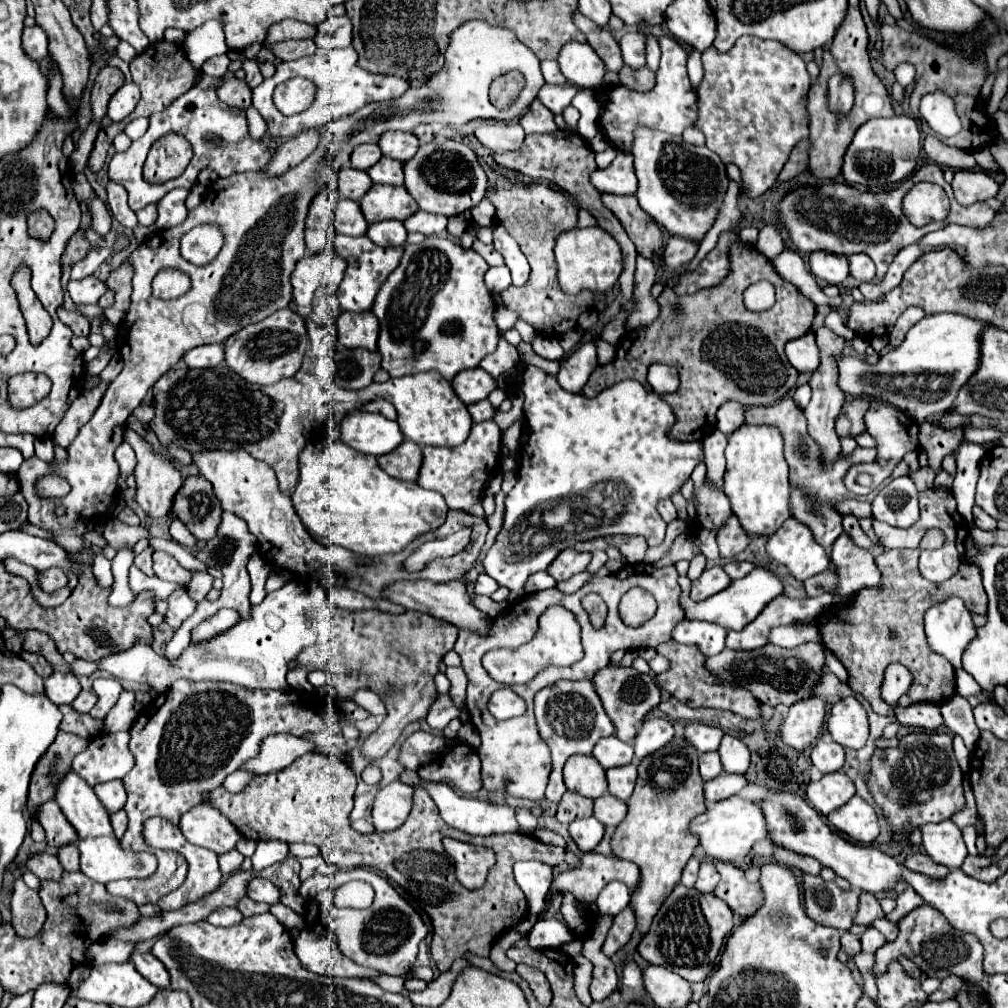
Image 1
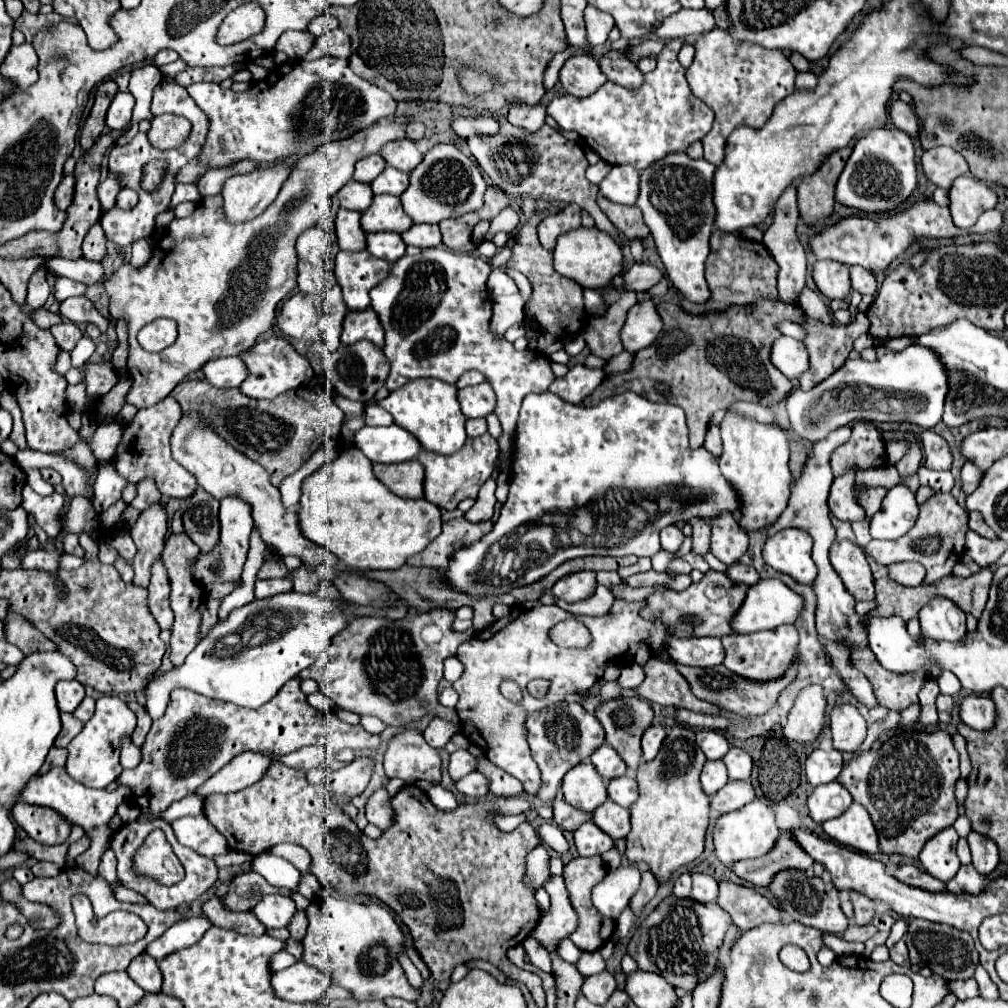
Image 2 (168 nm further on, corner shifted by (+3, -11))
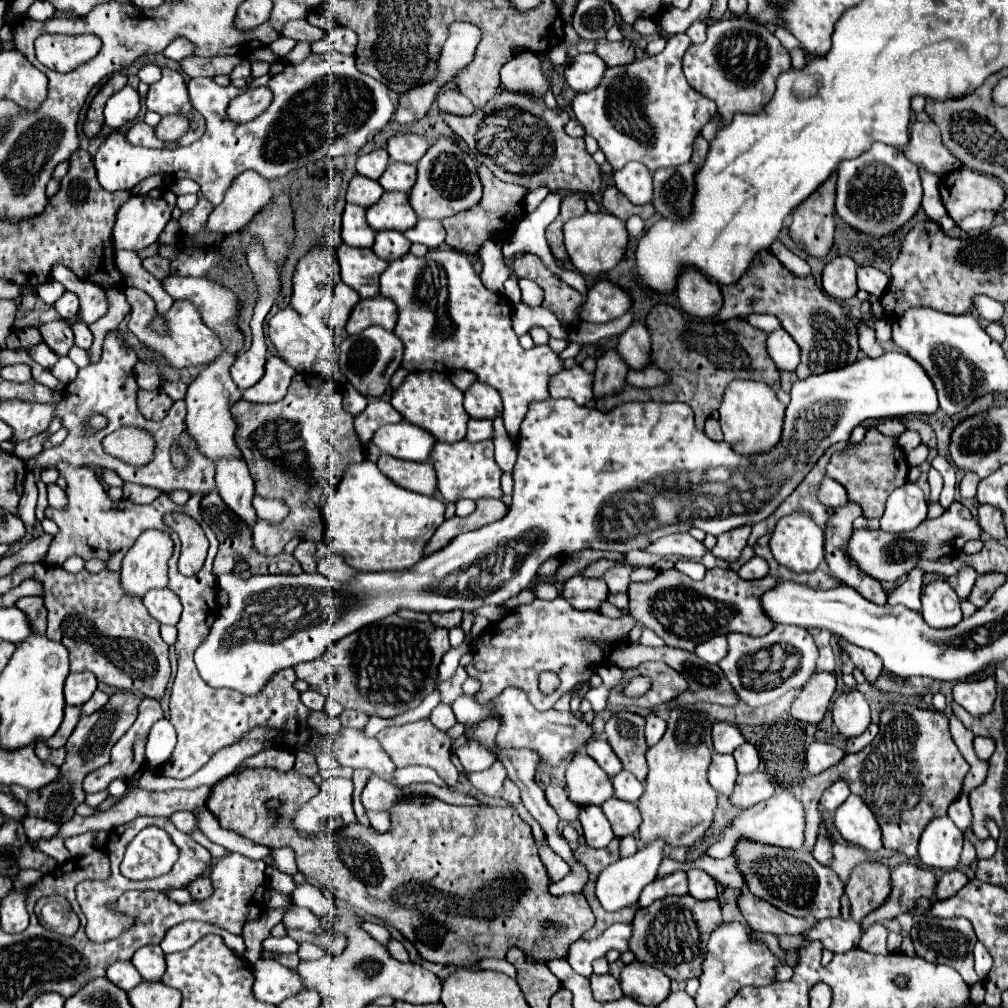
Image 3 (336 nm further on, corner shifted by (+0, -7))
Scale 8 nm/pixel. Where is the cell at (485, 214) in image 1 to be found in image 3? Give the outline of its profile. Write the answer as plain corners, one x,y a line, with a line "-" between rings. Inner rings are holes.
487,242
479,250
479,254
481,254
481,262
483,262
483,272
481,272
483,284
493,292
503,294
503,282
507,278
511,278
511,268
503,258
501,242

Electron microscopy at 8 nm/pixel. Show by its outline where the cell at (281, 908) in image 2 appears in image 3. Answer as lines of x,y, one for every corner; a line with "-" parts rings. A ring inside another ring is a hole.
291,906
289,912
283,918
283,924
287,928
297,928
297,930
305,930
305,932
317,932
317,928
321,928
321,920
307,908
299,908
299,906

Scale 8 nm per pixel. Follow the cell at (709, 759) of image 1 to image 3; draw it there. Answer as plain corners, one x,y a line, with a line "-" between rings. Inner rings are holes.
713,754
713,762
709,766
709,784
725,796
731,796
735,780
737,780
737,766
731,754

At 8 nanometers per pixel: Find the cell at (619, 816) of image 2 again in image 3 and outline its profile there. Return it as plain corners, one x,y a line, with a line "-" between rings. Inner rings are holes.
609,798
605,804
601,804
607,820
611,822
611,828
617,838
625,838
629,834
635,834
641,824
641,814
633,802
625,802
619,798

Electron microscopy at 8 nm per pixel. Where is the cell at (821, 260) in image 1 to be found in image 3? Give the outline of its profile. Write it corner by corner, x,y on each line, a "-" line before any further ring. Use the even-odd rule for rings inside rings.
849,256
833,258
823,270
823,290
835,300
849,300
857,294
857,264

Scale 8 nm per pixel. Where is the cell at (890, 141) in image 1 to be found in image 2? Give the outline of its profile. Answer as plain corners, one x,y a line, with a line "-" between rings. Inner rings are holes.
874,128
854,146
844,172
836,184
836,200
862,212
890,212
916,188
916,162
912,136
896,128
-
890,158
890,172
888,172

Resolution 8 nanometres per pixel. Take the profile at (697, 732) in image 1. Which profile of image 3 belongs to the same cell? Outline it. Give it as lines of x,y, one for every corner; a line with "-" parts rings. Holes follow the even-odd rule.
713,722
713,746
719,754
731,754
737,746
745,742
743,734
735,724
727,722

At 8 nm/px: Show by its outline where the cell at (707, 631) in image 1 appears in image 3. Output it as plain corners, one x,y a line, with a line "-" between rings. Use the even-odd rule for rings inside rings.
715,636
715,638
699,644
699,646
695,648
695,654
697,654
701,660
709,662
709,664
717,664
717,662
719,662
721,658
725,658
725,654
727,654
727,638
725,638
725,636

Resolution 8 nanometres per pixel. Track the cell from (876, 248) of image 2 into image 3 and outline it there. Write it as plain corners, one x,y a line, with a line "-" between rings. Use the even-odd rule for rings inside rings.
979,210
977,214
973,216
967,216
963,222
961,222
961,230
963,232
969,232
969,230
989,230
991,224
995,220
995,214
993,212
983,212

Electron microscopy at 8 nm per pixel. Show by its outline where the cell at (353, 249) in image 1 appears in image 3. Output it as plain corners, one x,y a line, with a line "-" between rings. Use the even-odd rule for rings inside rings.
341,244
337,248
341,262
341,280
359,292
361,298
379,294
379,276
387,268
387,262
377,258
371,248
353,248

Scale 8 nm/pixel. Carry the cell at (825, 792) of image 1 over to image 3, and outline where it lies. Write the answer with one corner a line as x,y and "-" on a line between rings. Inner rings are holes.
837,780
837,782
833,782
833,784
823,792
823,796
821,796
821,808
833,812
833,810
837,810
837,808
849,798
849,794
851,794
851,792
849,792
847,782
845,782
845,780

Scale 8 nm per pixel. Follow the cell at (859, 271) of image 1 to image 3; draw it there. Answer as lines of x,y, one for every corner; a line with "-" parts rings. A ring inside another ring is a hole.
861,266
857,268
857,282
859,282
859,288
881,298
885,292
887,292
887,286
889,286
889,276
885,272
881,272
879,268
873,268
873,266

